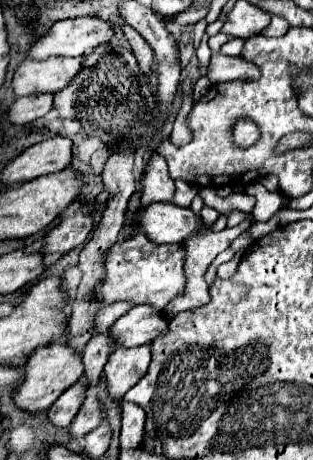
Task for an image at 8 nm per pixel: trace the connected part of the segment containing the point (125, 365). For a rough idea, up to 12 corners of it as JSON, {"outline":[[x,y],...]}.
{"outline":[[150,343],[116,345],[104,367],[122,399],[150,365]]}

